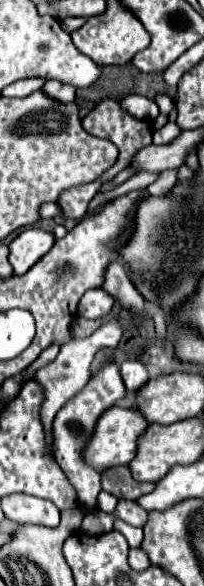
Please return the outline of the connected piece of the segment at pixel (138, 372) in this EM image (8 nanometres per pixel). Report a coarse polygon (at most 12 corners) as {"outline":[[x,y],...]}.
{"outline":[[124,361],[120,375],[128,393],[138,393],[150,379],[140,361]]}

